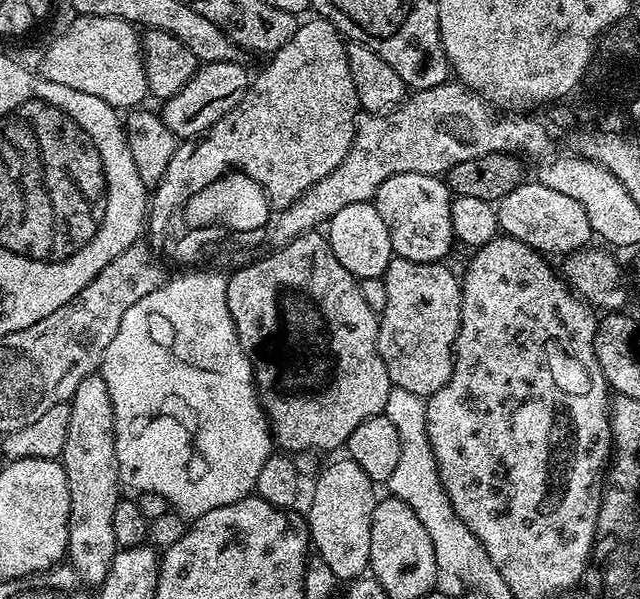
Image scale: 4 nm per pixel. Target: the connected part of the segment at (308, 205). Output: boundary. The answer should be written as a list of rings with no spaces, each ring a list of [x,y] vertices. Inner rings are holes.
[[[450,81],[426,91],[413,91],[404,102],[384,113],[358,114],[357,132],[342,163],[317,184],[311,185],[289,207],[284,208],[278,214],[281,215],[278,219],[276,216],[272,220],[274,244],[284,245],[295,237],[306,235],[307,232],[328,224],[332,215],[343,209],[343,205],[370,202],[376,196],[379,185],[383,185],[387,177],[395,177],[395,173],[427,173],[441,177],[459,162],[483,158],[487,154],[520,153],[526,160],[539,159],[538,161],[544,160],[544,155],[549,157],[554,154],[553,139],[543,124],[536,123],[533,119],[524,119],[526,116],[521,113],[497,113],[497,116],[492,113],[494,114],[490,104],[480,95],[464,87],[460,81]]]

